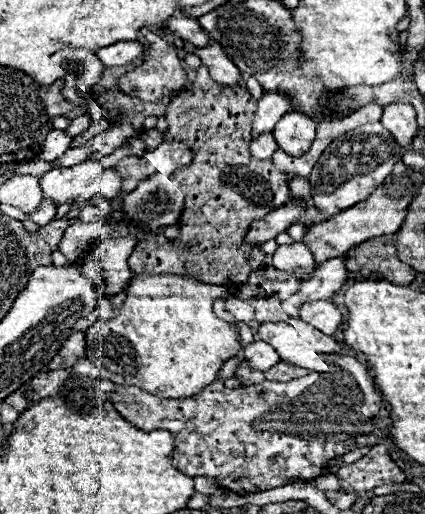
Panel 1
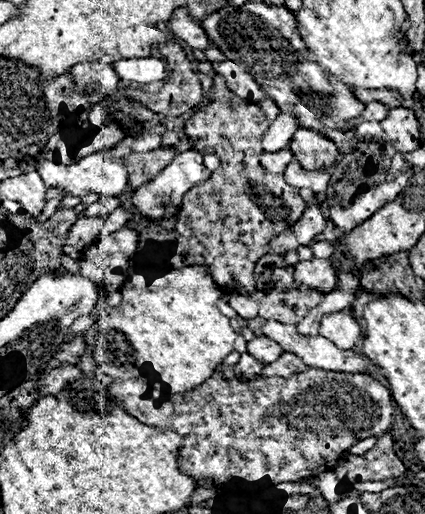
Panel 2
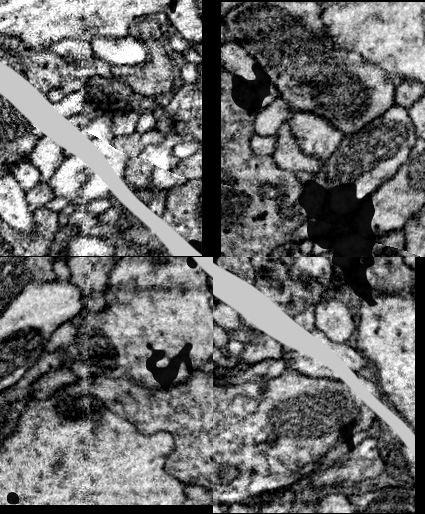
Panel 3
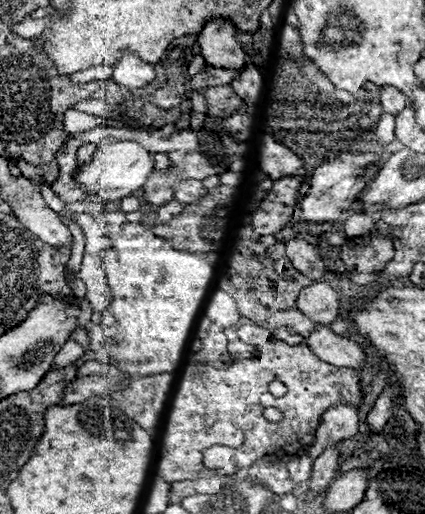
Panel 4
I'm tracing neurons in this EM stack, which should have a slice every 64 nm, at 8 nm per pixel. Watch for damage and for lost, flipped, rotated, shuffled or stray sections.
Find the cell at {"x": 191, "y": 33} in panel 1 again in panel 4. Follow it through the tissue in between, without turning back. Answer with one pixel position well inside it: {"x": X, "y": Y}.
{"x": 218, "y": 41}

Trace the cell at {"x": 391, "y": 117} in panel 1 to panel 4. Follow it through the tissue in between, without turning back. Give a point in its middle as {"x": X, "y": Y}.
{"x": 407, "y": 131}

